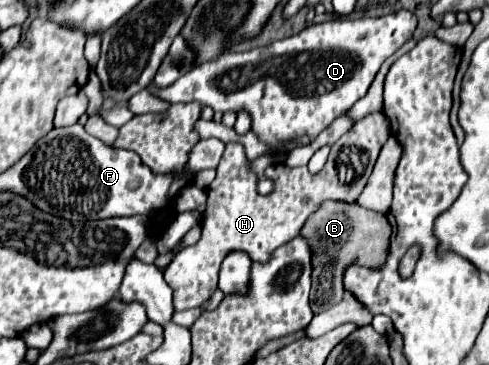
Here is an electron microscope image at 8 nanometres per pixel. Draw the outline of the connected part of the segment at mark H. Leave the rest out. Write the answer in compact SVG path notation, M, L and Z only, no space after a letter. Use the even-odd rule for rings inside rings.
M376 112L369 117L363 117L361 121L355 123L355 127L343 135L330 149L328 155L329 161L325 163L325 167L317 173L317 175L311 175L307 171L307 167L287 167L283 163L275 163L275 165L269 165L265 169L265 175L269 179L273 179L275 183L275 189L271 195L267 197L261 197L257 193L257 177L249 165L249 159L243 151L243 145L241 143L227 143L225 145L225 153L223 153L223 159L217 167L217 177L215 181L209 185L209 199L207 199L207 211L203 215L203 235L199 239L199 243L195 247L187 247L185 251L181 251L179 255L175 255L175 259L171 261L171 265L165 269L165 281L167 285L173 289L173 305L175 305L175 311L183 311L183 309L195 309L195 307L201 307L217 289L217 277L219 277L219 267L221 267L221 261L225 259L225 255L229 251L245 251L253 263L267 263L267 257L271 257L271 251L275 251L275 247L291 241L293 237L299 235L303 223L309 219L309 215L313 215L317 211L317 207L321 207L323 201L345 201L345 203L357 203L361 191L365 189L367 185L367 179L371 175L371 169L377 161L377 155L381 151L381 147L385 145L385 141L391 137L391 123L383 112ZM343 147L359 147L363 151L369 153L369 165L365 167L365 171L361 174L361 177L353 180L352 183L341 183L338 179L337 170L337 156L339 155Z

